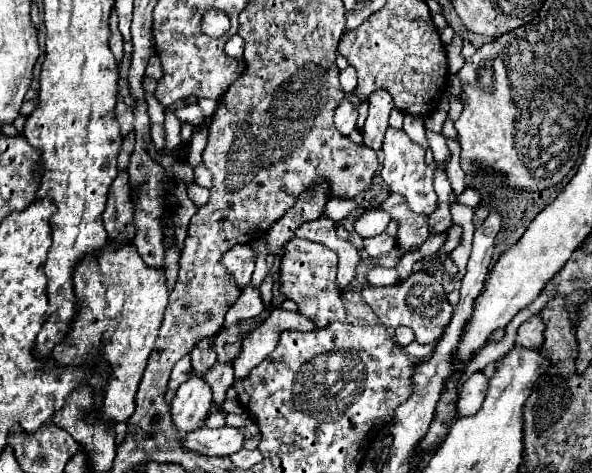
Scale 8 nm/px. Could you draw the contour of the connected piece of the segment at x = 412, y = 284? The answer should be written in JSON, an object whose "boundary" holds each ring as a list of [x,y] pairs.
{"boundary":[[[413,272],[407,280],[393,286],[371,286],[369,282],[365,282],[361,288],[361,298],[379,316],[383,326],[409,326],[415,332],[415,340],[419,344],[433,344],[437,338],[441,338],[453,316],[453,308],[447,302],[443,286],[429,272]]]}

